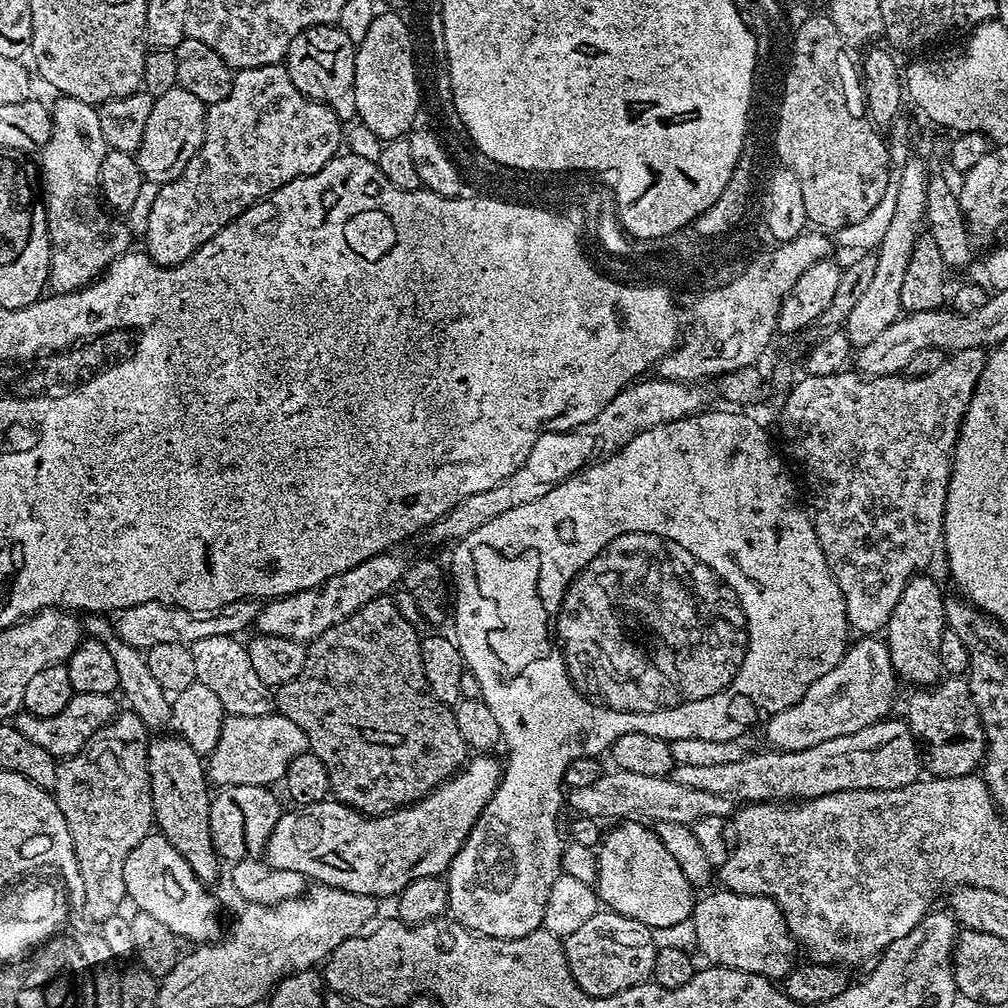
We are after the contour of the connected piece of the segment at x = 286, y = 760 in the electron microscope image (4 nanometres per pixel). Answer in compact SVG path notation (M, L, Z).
M228 716L221 728L217 746L206 760L206 775L213 785L249 784L272 786L283 781L284 771L298 758L309 751L308 739L290 718L271 716Z

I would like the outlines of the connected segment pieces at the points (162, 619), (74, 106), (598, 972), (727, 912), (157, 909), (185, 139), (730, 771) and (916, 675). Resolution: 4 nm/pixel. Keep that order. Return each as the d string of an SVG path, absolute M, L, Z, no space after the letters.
M255 599L230 602L213 612L191 612L175 608L172 604L162 602L142 602L138 606L122 608L114 616L116 635L130 646L147 650L165 642L182 642L191 645L198 638L214 638L215 636L239 637L240 632L256 623L258 604Z
M60 96L57 101L57 104L53 103L50 108L52 113L50 142L46 142L46 146L38 152L38 157L40 156L38 175L42 185L44 209L48 215L48 237L52 243L48 288L53 293L79 292L93 280L98 280L119 256L123 256L133 247L134 233L119 215L113 214L102 203L100 175L102 162L109 152L109 147L106 138L102 138L97 105L87 104L73 96Z
M599 910L593 917L586 919L576 933L563 937L563 941L570 974L576 979L578 986L591 996L613 996L622 990L630 990L645 983L654 970L657 948L654 946L652 929L634 918L626 918L611 910Z
M719 890L695 901L691 920L694 922L694 934L698 934L696 947L699 955L704 955L705 961L721 968L737 968L743 972L753 972L759 976L767 976L773 982L783 981L792 971L792 951L797 951L798 945L792 939L788 924L784 921L784 912L769 896L739 896L736 892Z
M150 834L126 858L124 866L127 899L136 903L139 911L161 920L181 941L193 940L199 946L221 939L220 904L211 896L209 889L190 870L186 858L170 846L166 837Z
M179 86L153 99L150 119L146 122L146 134L142 134L142 142L134 153L144 180L159 185L168 184L178 178L182 170L186 170L190 158L194 158L204 141L205 115L206 105L194 98L190 90L182 90Z
M885 718L878 723L855 732L852 735L842 735L839 738L826 739L807 747L806 750L786 751L767 750L752 754L730 762L711 762L704 766L675 765L672 771L673 780L684 786L693 786L707 793L716 793L719 796L731 795L737 799L751 803L778 802L781 800L801 800L822 797L826 794L841 792L846 789L900 789L910 785L922 772L922 760L916 753L915 737L903 720Z
M917 574L912 577L910 582L906 582L906 590L902 590L902 598L898 598L898 606L894 606L886 629L888 653L897 677L901 681L909 680L912 686L931 686L941 679L939 646L942 643L942 634L946 629L944 622L945 599L945 593L940 593L939 586L928 577L928 574Z

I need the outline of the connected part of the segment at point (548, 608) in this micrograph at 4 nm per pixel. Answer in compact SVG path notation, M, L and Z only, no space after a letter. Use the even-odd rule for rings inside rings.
M704 410L704 411L701 411L701 412L700 412L700 413L699 413L699 414L697 414L697 415L694 415L694 416L687 416L687 417L686 417L686 418L682 418L682 419L681 419L681 420L675 420L675 421L674 421L674 422L666 422L666 423L665 423L665 424L663 424L663 425L662 425L662 426L654 426L654 427L653 427L653 428L651 428L651 429L650 429L650 430L646 430L646 431L645 431L645 432L640 432L640 433L639 433L639 434L637 434L637 435L636 435L636 436L635 436L635 437L634 437L634 438L630 438L630 440L629 440L629 441L628 441L628 442L626 442L626 444L625 444L625 445L624 445L624 446L622 446L622 447L621 447L621 448L620 448L620 451L619 451L619 452L613 452L613 453L611 453L611 455L609 455L609 456L608 456L608 457L607 457L607 458L600 458L600 459L597 459L597 460L596 460L596 461L595 461L595 462L593 462L593 463L591 463L591 464L589 464L589 465L588 465L588 467L587 467L587 468L581 468L581 469L580 469L580 471L579 471L579 472L575 472L575 473L574 473L574 475L572 475L572 476L571 476L571 477L570 477L570 478L566 478L566 479L565 479L565 480L563 480L563 481L562 481L562 482L561 482L561 484L559 484L559 485L558 485L558 486L554 486L554 487L553 487L553 488L551 488L551 490L549 490L549 491L548 491L548 492L547 492L547 493L546 493L546 494L542 494L542 498L538 498L538 499L537 499L537 500L535 500L535 501L534 501L534 502L526 502L526 506L518 506L518 507L517 507L517 508L515 508L515 509L514 509L514 510L506 510L506 514L498 514L498 518L494 518L494 519L493 519L493 520L491 520L491 521L490 521L490 522L486 522L486 523L485 523L485 524L483 524L483 525L482 525L482 526L478 526L478 530L474 530L474 531L473 531L473 532L471 532L471 533L470 533L470 534L466 534L466 535L465 535L465 536L463 536L463 537L462 537L462 538L461 538L461 539L460 539L460 540L458 540L458 541L455 541L455 544L454 544L454 547L453 547L453 548L456 548L456 549L454 549L454 550L453 550L453 552L452 552L452 572L451 572L451 568L450 568L450 580L451 580L451 583L452 583L452 584L453 584L453 585L454 585L454 608L455 608L455 604L456 604L456 632L455 632L455 631L454 631L454 639L455 639L455 642L456 642L456 645L458 645L458 647L459 647L459 648L460 648L460 653L461 653L461 654L462 654L462 658L463 658L463 659L464 659L464 662L465 662L465 665L466 665L466 668L467 668L467 671L470 671L470 672L472 672L472 673L473 673L473 674L474 674L474 678L478 678L478 686L479 686L479 687L480 687L480 699L482 699L482 700L484 700L484 701L485 701L485 702L486 702L486 706L490 706L490 710L491 710L491 711L492 711L492 713L493 713L493 714L494 714L494 718L495 718L495 720L497 720L497 721L498 721L498 726L499 726L499 727L500 727L500 734L501 734L501 737L502 737L502 744L503 744L503 747L504 747L504 748L505 748L505 749L506 749L506 748L507 748L507 747L508 747L508 764L507 764L507 760L506 760L506 763L505 763L505 764L504 764L504 765L503 765L503 768L502 768L502 775L501 775L501 778L500 778L500 785L499 785L499 786L498 786L498 787L496 787L496 789L495 789L495 790L494 790L494 794L493 794L493 795L492 795L492 797L491 797L491 798L490 798L490 802L486 802L486 806L485 806L485 807L484 807L484 809L483 809L483 810L482 810L482 814L481 814L481 815L480 815L480 816L479 816L479 817L478 817L478 819L476 819L476 825L474 825L474 826L473 826L473 828L472 828L472 829L471 829L471 830L470 830L470 834L469 834L469 835L468 835L468 837L466 837L466 838L465 838L465 839L464 839L464 845L462 845L462 846L461 846L461 847L460 847L460 849L459 849L459 850L458 850L458 854L457 854L457 855L456 855L456 856L455 856L455 858L454 858L454 859L453 859L453 860L452 860L452 865L451 865L451 866L449 866L449 867L448 867L448 871L447 871L447 873L446 873L446 883L447 883L447 886L448 886L448 912L449 912L449 913L450 913L450 916L451 916L451 919L454 919L454 920L457 920L457 922L459 922L459 923L460 923L460 925L462 925L462 927L463 927L463 928L469 928L469 929L470 929L470 930L471 930L471 932L476 932L476 933L478 933L478 935L480 935L480 936L489 936L489 937L490 937L490 938L502 938L502 939L503 939L503 940L513 940L513 939L514 939L514 938L522 938L522 937L523 937L523 936L525 936L525 935L526 935L526 934L530 934L530 933L531 933L531 932L533 932L533 930L535 930L535 928L539 928L539 927L541 927L541 925L543 925L543 922L544 922L544 915L545 915L545 914L546 914L546 906L547 906L547 899L548 899L548 898L550 898L550 890L551 890L551 886L552 886L552 884L554 884L554 880L555 880L555 879L556 879L556 878L558 878L558 877L559 877L559 876L560 876L560 874L561 874L561 873L562 873L562 871L561 871L561 856L562 856L562 854L563 854L563 852L564 852L564 847L565 847L565 845L566 845L566 840L565 840L565 837L564 837L564 839L563 839L563 838L562 838L562 837L560 837L560 836L559 836L559 834L558 834L558 833L556 833L556 832L532 832L532 820L552 820L552 819L554 819L554 818L555 818L555 816L556 816L556 815L558 815L558 814L559 814L559 812L560 812L560 807L561 807L561 808L562 808L562 809L563 809L563 808L564 808L564 807L565 807L565 804L566 804L566 796L565 796L565 793L564 793L564 792L563 792L563 791L562 791L562 792L561 792L561 793L560 793L560 787L561 787L561 788L562 788L562 789L563 789L563 788L564 788L564 787L565 787L565 784L566 784L566 781L565 781L565 779L564 779L564 771L565 771L565 769L567 769L567 768L568 768L568 765L569 765L569 764L571 764L571 763L572 763L572 761L573 761L573 760L579 760L579 759L580 759L580 757L582 757L582 756L591 756L591 757L593 757L593 758L596 758L596 757L599 757L599 756L600 756L600 755L601 755L601 754L600 754L600 753L599 753L599 752L604 752L604 753L607 753L607 752L608 752L608 751L609 751L609 749L611 749L611 746L612 746L612 743L614 743L614 741L616 741L616 740L617 740L617 738L619 738L619 737L620 737L620 736L621 736L621 735L622 735L622 734L634 734L634 733L635 733L635 732L637 732L637 733L638 733L638 734L650 734L650 735L651 735L651 736L657 736L657 737L658 737L658 738L662 738L662 739L663 739L663 740L666 740L666 741L671 741L671 740L674 740L674 739L688 739L688 738L698 738L698 739L706 739L706 740L708 740L708 741L711 741L711 742L717 742L717 740L732 740L732 739L734 739L734 738L735 738L735 736L740 736L740 735L742 735L742 734L743 734L743 732L744 732L744 731L746 731L746 730L747 730L747 728L748 728L748 724L752 724L752 723L754 723L754 722L755 722L755 720L756 720L756 719L758 719L758 718L759 718L759 716L760 716L760 715L762 715L762 716L761 716L761 717L763 717L763 716L764 716L764 715L765 715L765 714L771 714L771 713L773 713L773 712L780 712L780 711L782 711L782 710L783 710L783 708L788 708L788 707L790 707L790 705L792 705L792 704L797 704L797 703L798 703L798 702L799 702L799 701L800 701L800 699L801 699L801 698L802 698L802 694L806 694L806 690L807 690L807 689L808 689L808 688L809 688L809 687L810 687L810 685L811 685L811 684L813 684L813 683L814 683L814 681L815 681L815 680L817 680L817 679L818 679L818 678L822 678L822 674L830 674L830 670L834 670L834 666L838 666L838 662L839 662L839 661L840 661L840 660L841 660L841 659L842 659L842 657L844 657L844 654L845 654L845 651L846 651L846 649L847 649L847 648L848 648L848 647L849 647L849 644L850 644L850 639L849 639L849 640L848 640L848 635L850 635L850 629L849 629L849 627L848 627L848 615L847 615L847 614L846 614L846 602L845 602L845 601L844 601L844 599L843 599L843 598L842 598L842 590L838 590L838 582L837 582L837 581L836 581L836 579L835 579L835 578L834 578L834 574L833 574L833 573L832 573L832 571L831 571L831 570L830 570L830 566L829 566L829 565L828 565L828 563L827 563L827 562L826 562L826 554L822 554L822 546L818 546L818 538L817 538L817 537L816 537L816 535L815 535L815 534L814 534L814 530L813 530L813 529L812 529L812 522L811 522L811 520L809 520L809 519L808 519L808 513L807 513L807 511L805 511L805 509L804 509L804 508L803 508L803 507L801 507L801 509L800 509L800 508L799 508L799 506L798 506L798 505L796 505L796 496L795 496L795 494L794 494L794 493L792 493L792 480L793 480L793 484L794 484L794 476L793 476L793 473L792 473L792 472L791 472L791 471L790 471L790 468L789 468L789 465L788 465L788 464L787 464L787 463L786 463L786 460L785 460L785 457L784 457L784 456L783 456L783 455L781 455L781 453L780 453L780 452L779 452L779 451L778 451L778 448L777 448L777 445L776 445L776 444L775 444L775 443L774 443L774 440L773 440L773 444L774 444L774 445L772 445L772 440L771 440L771 438L770 438L770 437L768 437L768 432L767 432L767 430L766 430L766 429L764 429L764 428L763 428L763 426L762 426L762 425L760 425L760 424L759 424L759 422L758 422L758 421L756 421L756 420L755 420L755 418L754 418L754 417L752 417L752 416L743 416L743 414L742 414L742 413L740 413L740 412L743 412L743 411L740 411L740 410L728 410L728 411L732 411L732 412L707 412L707 410Z

